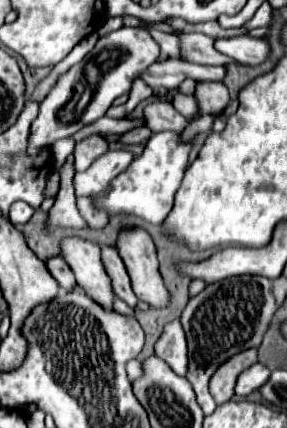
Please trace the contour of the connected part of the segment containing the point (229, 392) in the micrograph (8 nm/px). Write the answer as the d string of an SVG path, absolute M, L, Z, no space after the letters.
M242 350L242 354L232 356L224 362L224 366L218 366L218 370L210 378L210 394L212 398L222 404L234 396L234 382L242 370L252 366L256 362L256 350Z

